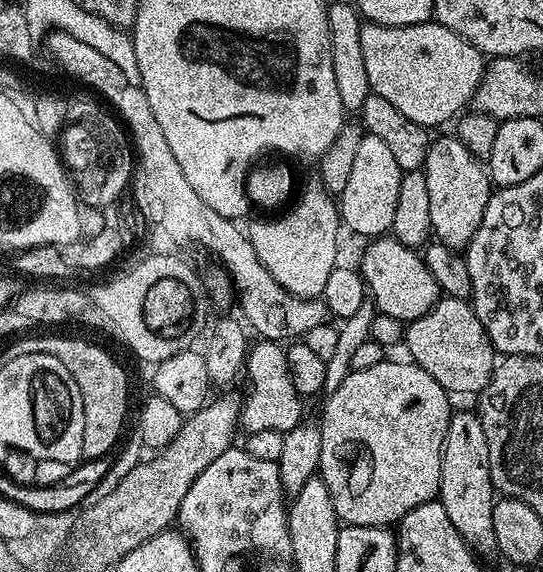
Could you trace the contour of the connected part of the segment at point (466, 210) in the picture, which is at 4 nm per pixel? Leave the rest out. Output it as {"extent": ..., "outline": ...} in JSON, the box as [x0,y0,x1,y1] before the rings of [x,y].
{"extent":[424,135,492,250],"outline":[[[457,135],[442,136],[433,141],[426,155],[424,173],[427,178],[429,195],[429,213],[431,215],[431,233],[436,237],[437,243],[446,245],[455,250],[465,249],[472,242],[476,230],[480,226],[480,218],[484,218],[484,210],[490,201],[492,181],[490,173],[484,167],[483,161],[474,156],[458,140]]]}

